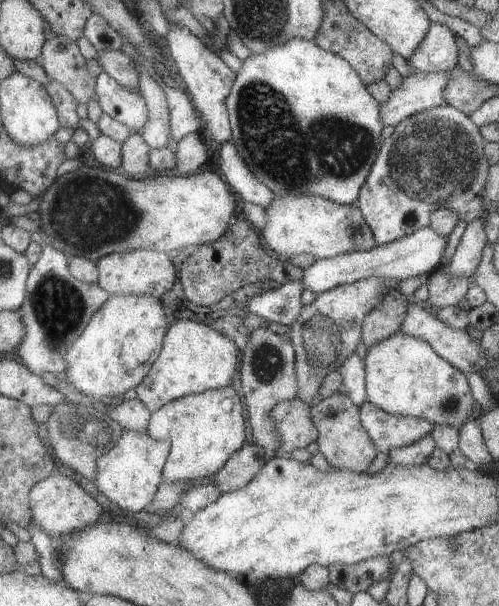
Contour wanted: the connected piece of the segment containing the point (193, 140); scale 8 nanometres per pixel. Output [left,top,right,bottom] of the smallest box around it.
[174,133,208,175]

